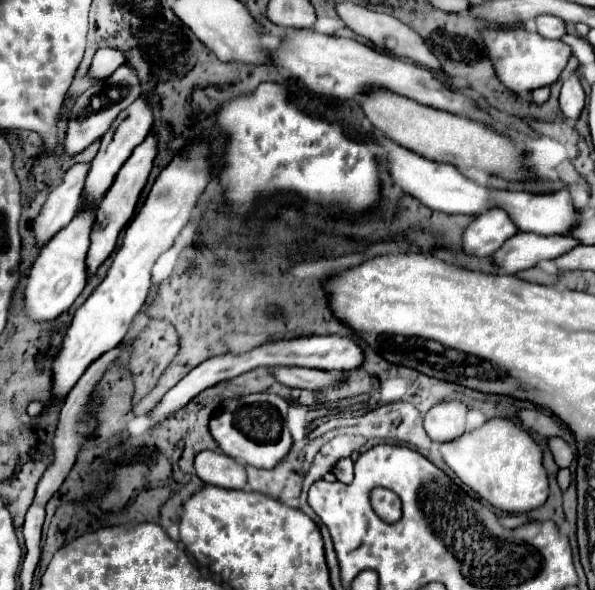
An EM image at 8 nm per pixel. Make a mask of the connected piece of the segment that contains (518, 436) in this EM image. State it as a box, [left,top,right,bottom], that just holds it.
[440,418,548,514]

